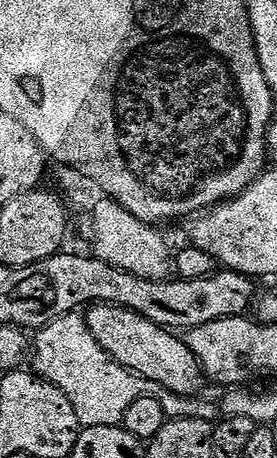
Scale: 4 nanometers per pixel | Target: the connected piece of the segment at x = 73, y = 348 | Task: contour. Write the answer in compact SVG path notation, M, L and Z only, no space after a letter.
M80 313L59 316L40 327L36 334L37 342L35 338L35 349L31 354L32 369L40 377L54 382L65 393L67 400L71 400L75 416L81 421L82 427L121 424L129 406L141 396L142 389L147 388L149 381L126 366L120 366L102 348L99 340L95 340L91 328L87 328Z

